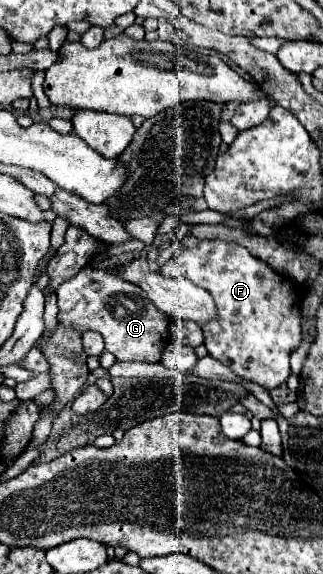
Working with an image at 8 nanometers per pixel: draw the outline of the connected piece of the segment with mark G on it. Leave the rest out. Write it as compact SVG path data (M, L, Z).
M82 269L76 277L64 281L58 289L58 321L64 323L74 323L76 329L88 331L98 331L104 337L106 343L106 351L110 351L116 361L142 361L142 363L158 363L162 357L162 347L170 343L170 323L172 319L166 317L164 313L160 313L152 301L148 301L148 297L144 297L144 291L128 281L124 281L122 277L114 275L110 269Z

